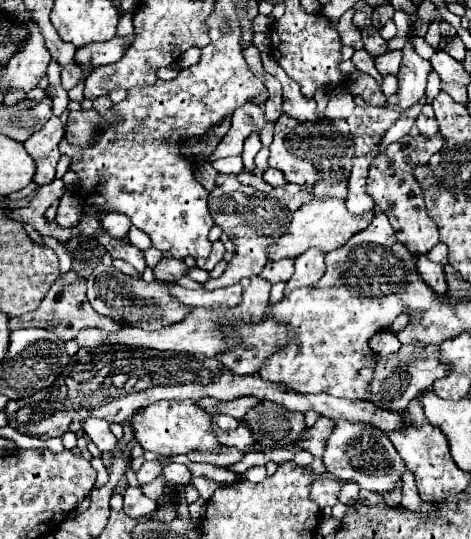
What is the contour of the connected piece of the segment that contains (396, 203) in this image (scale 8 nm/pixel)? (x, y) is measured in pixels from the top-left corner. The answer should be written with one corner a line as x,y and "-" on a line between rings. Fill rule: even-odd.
439,133
431,139
421,137
421,135
403,137
401,141
391,143
385,153
375,157
371,163
371,169
369,169
369,177
367,177
369,195
373,197
375,205
389,217
389,221
395,229
395,237
413,255
431,251
431,247
435,247
439,241
437,225
431,221
431,217
427,215
427,209
425,209
421,185
417,185
417,181
413,177
413,165
429,163
429,157
440,151
443,145
445,145
445,139
441,139

